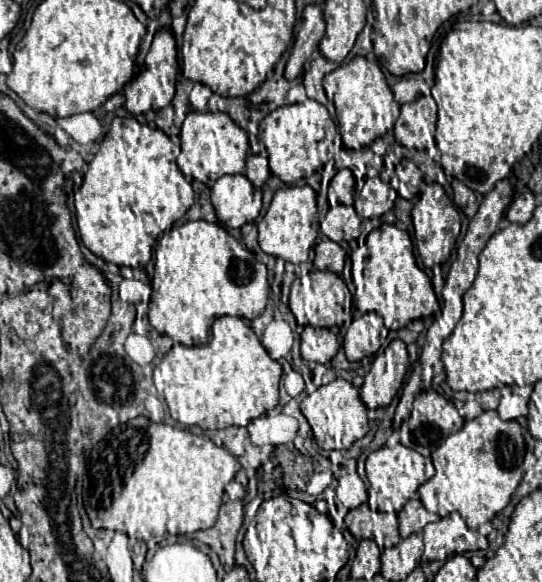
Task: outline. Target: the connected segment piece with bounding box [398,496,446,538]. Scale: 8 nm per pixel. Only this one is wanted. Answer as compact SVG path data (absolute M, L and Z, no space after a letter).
M412 496L406 506L398 512L398 522L400 522L400 536L408 538L410 534L420 534L424 530L426 524L436 522L440 518L446 516L438 516L434 512L428 512L418 496Z

